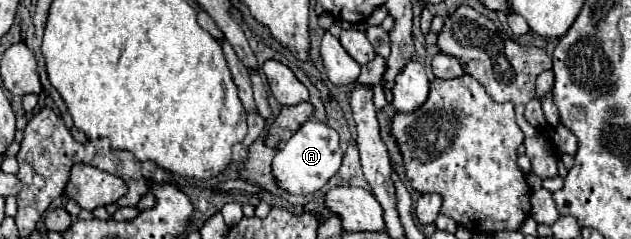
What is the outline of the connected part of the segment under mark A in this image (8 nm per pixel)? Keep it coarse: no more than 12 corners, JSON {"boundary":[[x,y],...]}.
{"boundary":[[307,121],[275,155],[293,195],[319,191],[341,167],[339,135]]}

